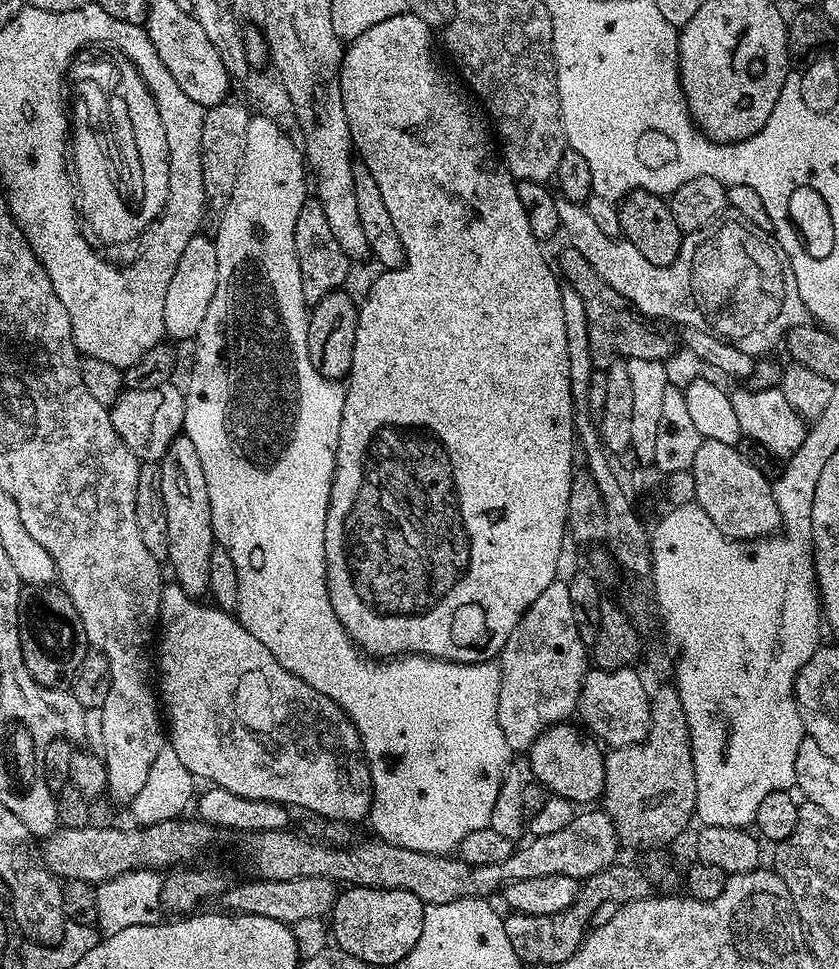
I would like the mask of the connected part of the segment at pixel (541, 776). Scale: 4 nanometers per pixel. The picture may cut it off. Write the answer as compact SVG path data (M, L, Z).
M565 722L548 728L529 748L528 758L534 780L542 782L553 795L584 806L586 802L597 801L604 793L605 753L591 735L572 726Z

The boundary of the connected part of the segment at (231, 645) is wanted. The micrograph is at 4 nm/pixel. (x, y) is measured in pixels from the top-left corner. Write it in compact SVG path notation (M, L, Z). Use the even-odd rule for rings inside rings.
M175 582L165 583L160 590L160 622L158 625L158 696L162 701L163 711L166 713L166 728L170 733L170 746L174 753L178 754L178 759L182 765L189 771L197 781L207 782L209 785L217 788L230 790L230 794L238 794L242 798L251 800L269 800L275 804L283 804L289 809L305 808L308 812L313 812L316 816L325 816L328 820L345 820L346 823L352 824L355 820L369 819L372 811L372 779L370 770L362 755L360 747L360 735L355 724L348 719L348 715L340 709L326 694L318 694L314 686L306 686L302 678L290 674L250 634L250 630L243 628L239 619L233 613L224 611L219 606L213 606L211 603L201 602L186 594L182 586Z

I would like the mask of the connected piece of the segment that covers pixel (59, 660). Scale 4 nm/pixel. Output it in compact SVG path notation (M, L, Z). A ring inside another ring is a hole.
M53 583L27 585L20 602L20 641L24 665L37 684L63 689L73 679L72 640L84 640L84 627L78 610L63 587Z

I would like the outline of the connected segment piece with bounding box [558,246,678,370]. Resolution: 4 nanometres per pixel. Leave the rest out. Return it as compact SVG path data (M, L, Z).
M570 246L565 247L565 252L560 256L560 268L558 264L558 272L566 281L567 287L578 290L578 294L582 296L582 302L586 304L586 322L588 323L588 333L590 334L590 354L592 355L592 363L597 369L607 369L609 363L615 361L617 358L627 358L628 360L646 358L647 360L664 362L677 351L677 337L675 340L664 329L667 327L653 322L649 317L640 315L628 303L626 298L622 298L622 294L618 294L618 290L614 290L614 286L602 282L602 274L598 274L598 270L594 270L594 266L590 266L590 262L586 262L586 258L582 258L582 254L578 254L578 250L574 250Z

